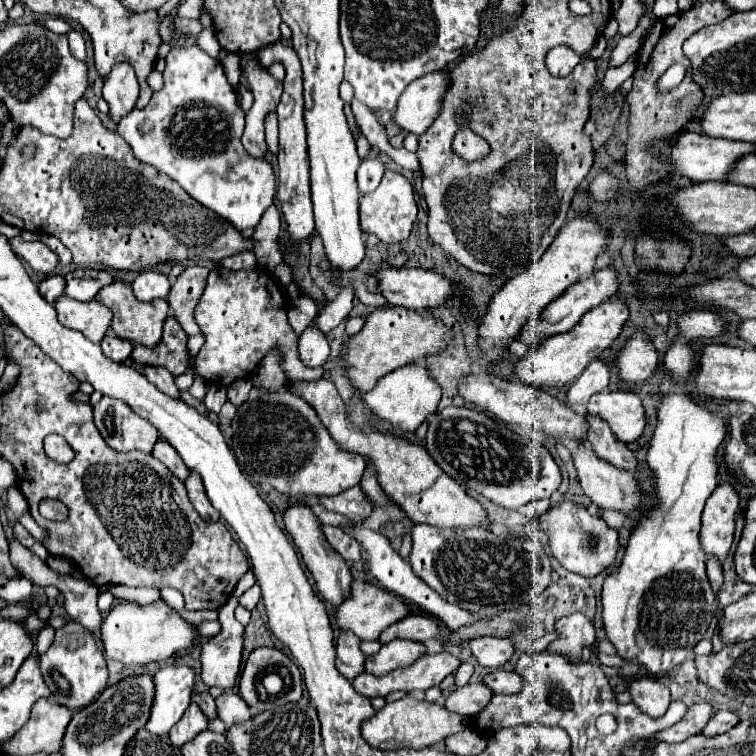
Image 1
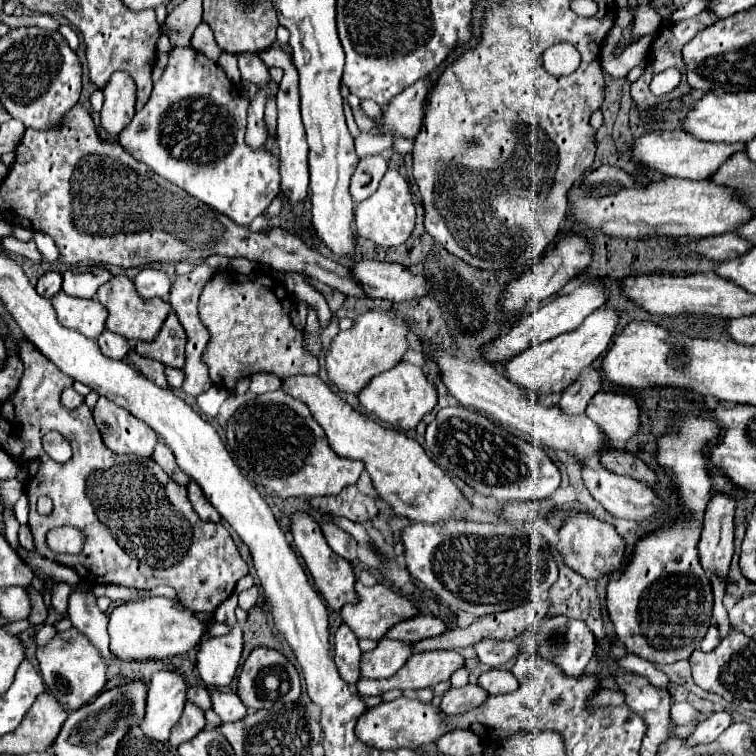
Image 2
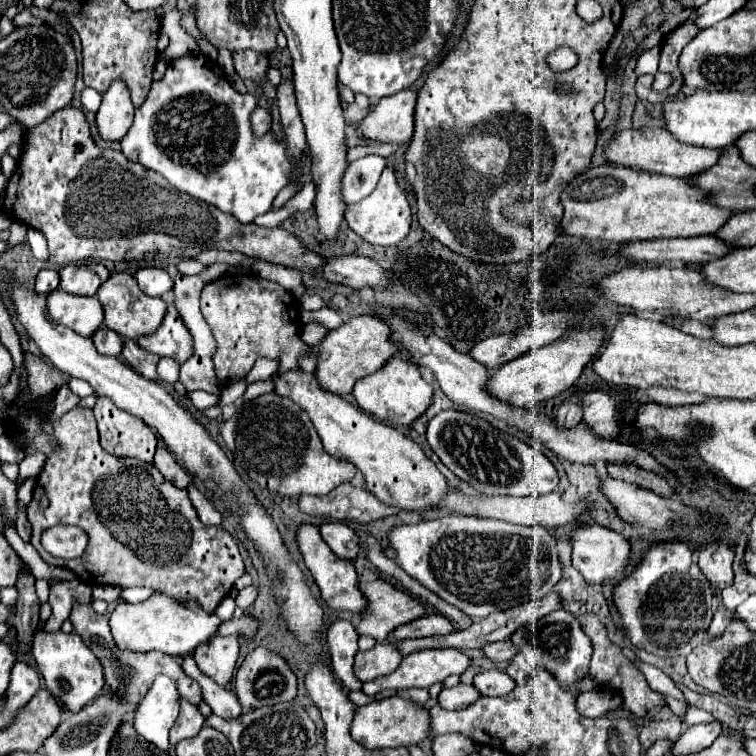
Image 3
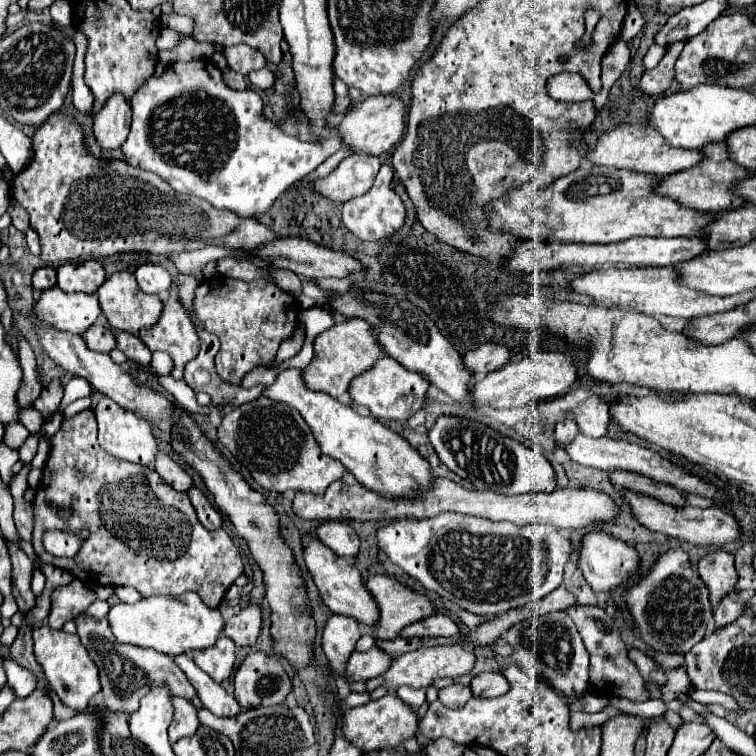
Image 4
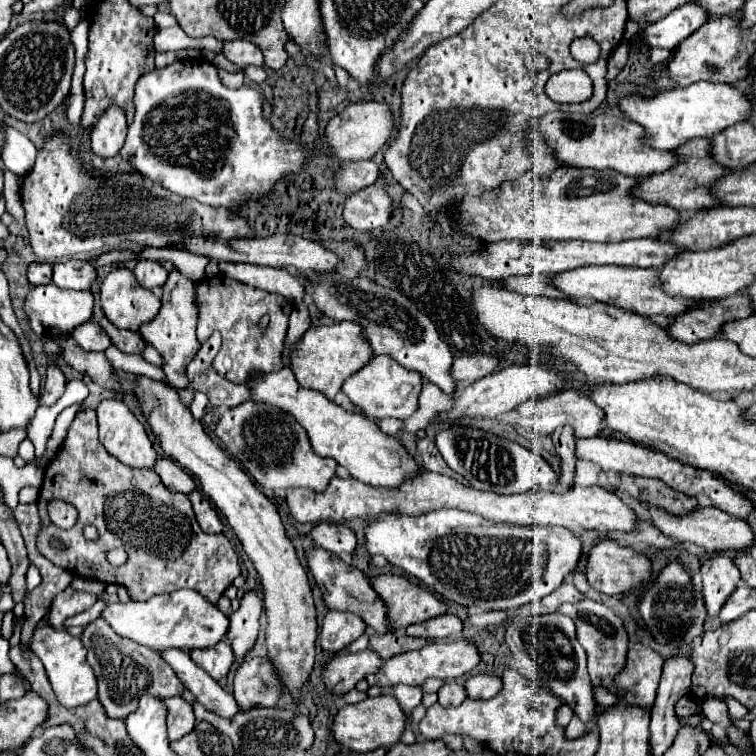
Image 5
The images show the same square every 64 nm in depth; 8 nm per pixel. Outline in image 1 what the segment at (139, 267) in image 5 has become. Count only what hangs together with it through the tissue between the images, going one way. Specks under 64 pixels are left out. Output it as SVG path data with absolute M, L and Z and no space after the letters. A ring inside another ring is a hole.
M144 270L132 282L132 290L140 302L150 302L156 298L166 298L170 292L170 282L168 282L168 276L160 272Z

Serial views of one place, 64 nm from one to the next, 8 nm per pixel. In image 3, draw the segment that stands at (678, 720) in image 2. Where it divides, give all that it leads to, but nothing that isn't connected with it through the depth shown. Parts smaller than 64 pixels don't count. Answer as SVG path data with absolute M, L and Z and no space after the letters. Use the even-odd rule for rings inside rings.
M686 706L686 714L684 714L684 726L694 726L694 724L704 724L704 722L712 722L714 716L700 710L700 708L694 708L694 706Z

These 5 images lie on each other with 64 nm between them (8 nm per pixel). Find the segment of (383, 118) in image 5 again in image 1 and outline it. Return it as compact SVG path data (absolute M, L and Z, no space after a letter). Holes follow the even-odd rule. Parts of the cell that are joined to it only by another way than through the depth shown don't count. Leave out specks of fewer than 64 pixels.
M438 70L414 80L398 100L396 124L414 134L424 134L442 112L442 102L450 86L450 72Z

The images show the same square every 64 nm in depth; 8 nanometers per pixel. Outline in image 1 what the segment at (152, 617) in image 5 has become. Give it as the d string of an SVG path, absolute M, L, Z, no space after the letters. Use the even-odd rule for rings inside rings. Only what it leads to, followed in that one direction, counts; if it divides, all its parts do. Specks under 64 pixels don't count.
M136 602L116 604L106 614L100 628L104 656L122 662L124 666L144 666L150 662L166 660L176 652L192 646L194 636L196 628L182 616L178 616L166 602L154 602L150 606L140 606Z

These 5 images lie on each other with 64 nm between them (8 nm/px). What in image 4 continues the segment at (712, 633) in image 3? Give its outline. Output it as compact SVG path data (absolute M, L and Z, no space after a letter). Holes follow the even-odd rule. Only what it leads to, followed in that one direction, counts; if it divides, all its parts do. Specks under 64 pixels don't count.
M726 596L724 600L720 600L718 608L714 610L714 624L716 624L716 628L722 628L722 626L734 622L742 614L744 614L744 604L734 602L732 598Z

